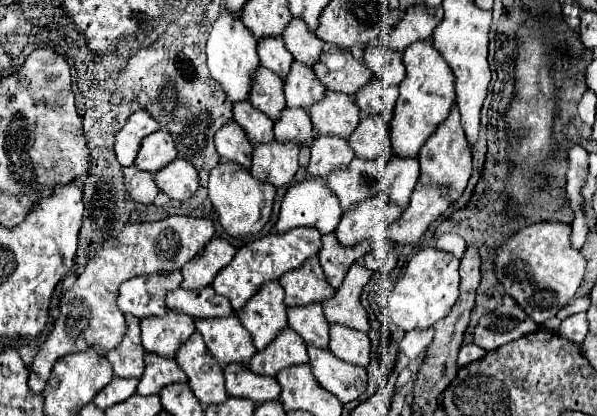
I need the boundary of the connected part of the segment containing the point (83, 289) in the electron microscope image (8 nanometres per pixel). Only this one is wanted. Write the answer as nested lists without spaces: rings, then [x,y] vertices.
[[[171,216],[159,222],[131,224],[125,226],[117,238],[111,238],[103,244],[97,258],[89,260],[83,274],[75,280],[75,286],[61,298],[61,316],[55,320],[55,326],[47,340],[41,344],[29,374],[29,388],[35,394],[41,394],[51,368],[55,362],[73,352],[87,352],[91,346],[103,356],[107,350],[113,350],[123,340],[127,330],[125,318],[117,308],[117,296],[121,282],[133,276],[147,274],[171,274],[181,270],[189,258],[195,258],[213,238],[215,228],[211,220],[191,218],[191,216]]]

